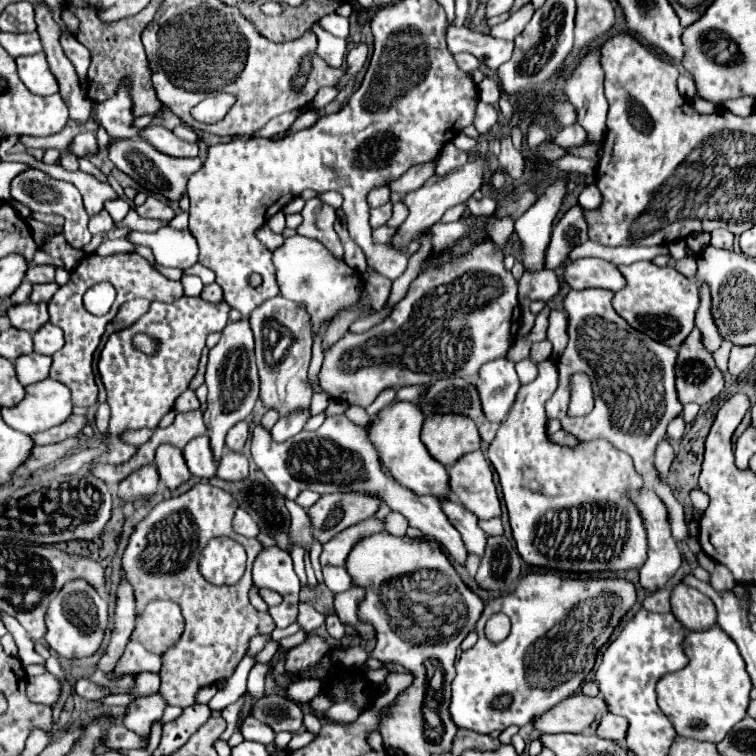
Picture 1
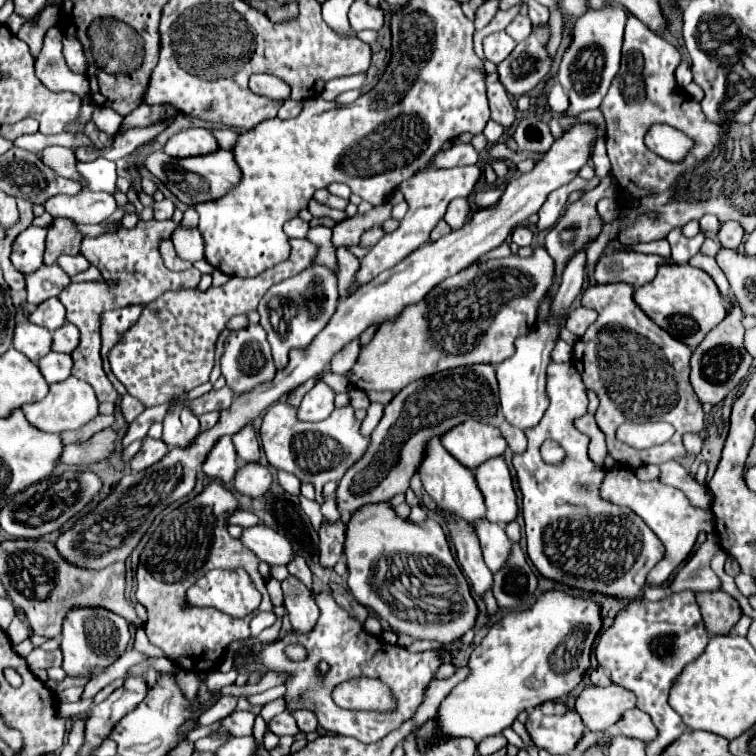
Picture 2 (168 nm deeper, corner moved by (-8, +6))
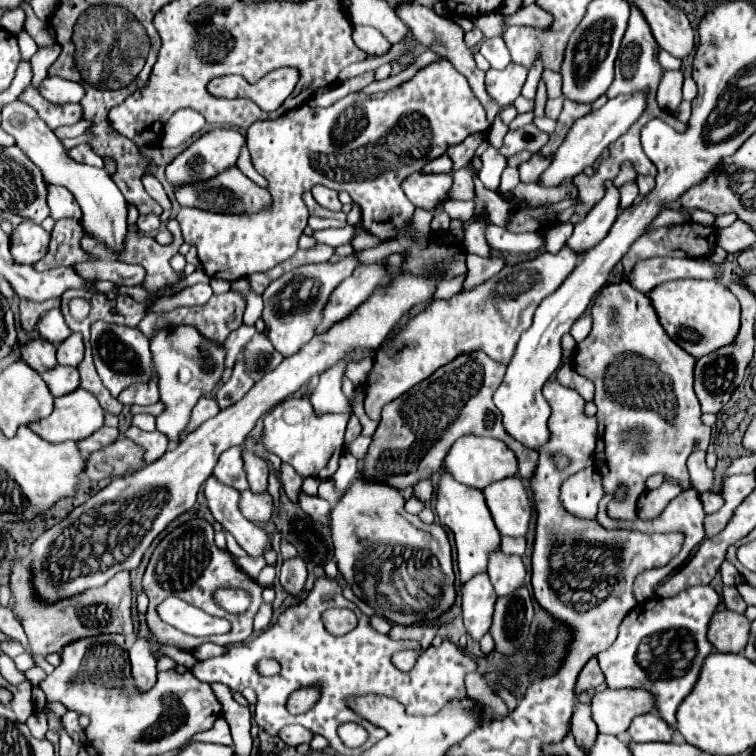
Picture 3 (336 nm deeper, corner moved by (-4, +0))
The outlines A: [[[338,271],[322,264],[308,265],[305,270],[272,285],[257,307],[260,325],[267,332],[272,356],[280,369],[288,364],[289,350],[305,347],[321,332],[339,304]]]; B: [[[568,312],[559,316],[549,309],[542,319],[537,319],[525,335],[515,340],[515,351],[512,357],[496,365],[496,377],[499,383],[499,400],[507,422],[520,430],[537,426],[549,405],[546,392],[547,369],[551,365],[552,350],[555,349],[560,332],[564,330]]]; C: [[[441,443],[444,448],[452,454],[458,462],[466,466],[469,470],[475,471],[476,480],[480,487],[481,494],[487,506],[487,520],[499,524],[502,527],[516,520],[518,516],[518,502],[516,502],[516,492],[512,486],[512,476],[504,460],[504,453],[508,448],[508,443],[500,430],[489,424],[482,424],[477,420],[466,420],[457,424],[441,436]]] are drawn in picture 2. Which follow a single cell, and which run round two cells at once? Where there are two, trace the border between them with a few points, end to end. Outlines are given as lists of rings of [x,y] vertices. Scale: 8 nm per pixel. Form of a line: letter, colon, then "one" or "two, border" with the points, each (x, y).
A: one
B: one
C: two, border (501, 457), (492, 457), (475, 471)

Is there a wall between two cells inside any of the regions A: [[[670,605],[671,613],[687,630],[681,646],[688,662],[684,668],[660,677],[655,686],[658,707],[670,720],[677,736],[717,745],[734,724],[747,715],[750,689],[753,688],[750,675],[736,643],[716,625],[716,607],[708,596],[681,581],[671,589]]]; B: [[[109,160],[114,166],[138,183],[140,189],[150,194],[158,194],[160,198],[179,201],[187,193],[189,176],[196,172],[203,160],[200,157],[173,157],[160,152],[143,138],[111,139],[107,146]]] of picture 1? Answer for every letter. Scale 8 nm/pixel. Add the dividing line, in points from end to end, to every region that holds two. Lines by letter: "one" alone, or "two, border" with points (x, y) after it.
A: two, border (715, 625), (704, 629), (687, 631)
B: one

